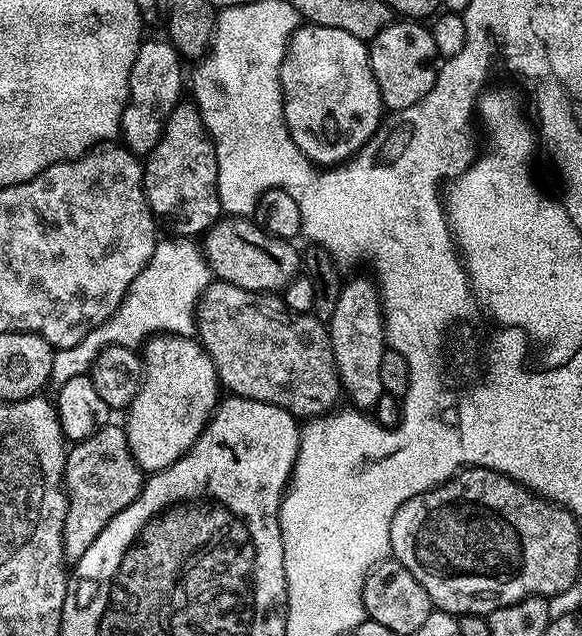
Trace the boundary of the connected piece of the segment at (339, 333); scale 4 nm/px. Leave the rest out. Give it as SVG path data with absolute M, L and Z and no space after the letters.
M358 279L343 286L340 300L328 322L334 366L337 368L339 386L350 399L355 410L369 412L382 397L380 381L380 356L386 348L385 325L382 322L381 301L371 280Z

